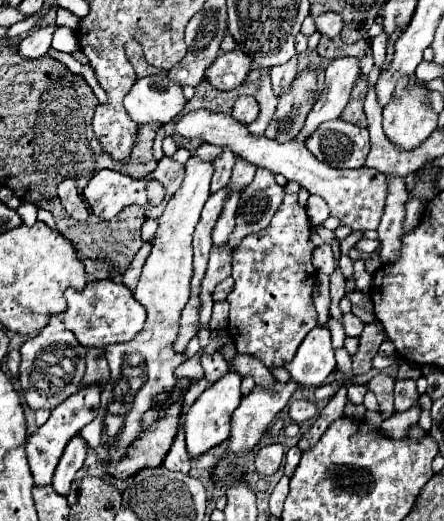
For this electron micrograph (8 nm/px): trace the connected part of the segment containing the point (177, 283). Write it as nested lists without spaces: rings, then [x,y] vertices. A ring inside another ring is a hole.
[[[194,157],[186,163],[186,177],[174,197],[168,201],[164,215],[160,217],[156,237],[152,241],[152,253],[148,255],[134,297],[146,307],[148,319],[142,331],[126,343],[114,343],[106,349],[106,359],[110,365],[110,379],[102,391],[100,411],[94,421],[82,427],[80,435],[86,439],[88,447],[94,449],[102,465],[118,463],[128,447],[142,433],[142,415],[156,403],[156,397],[176,383],[174,369],[182,363],[182,355],[174,351],[174,341],[180,329],[180,315],[190,299],[190,279],[192,279],[192,233],[200,221],[200,211],[210,195],[212,165],[210,161],[198,161]],[[128,357],[142,357],[138,369],[126,369]]]

